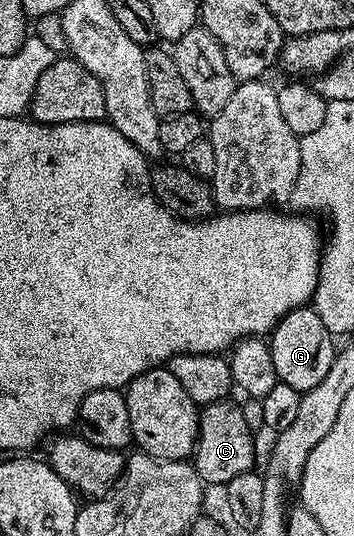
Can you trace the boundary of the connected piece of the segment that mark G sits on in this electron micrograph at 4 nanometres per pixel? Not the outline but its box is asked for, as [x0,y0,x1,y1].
[268,307,335,394]

